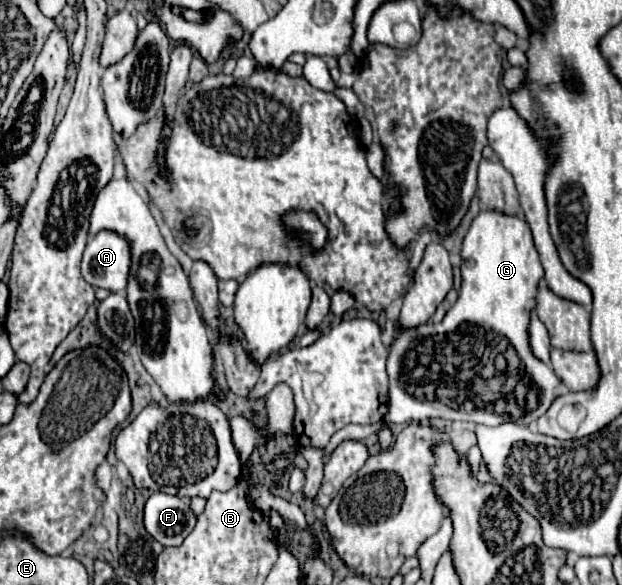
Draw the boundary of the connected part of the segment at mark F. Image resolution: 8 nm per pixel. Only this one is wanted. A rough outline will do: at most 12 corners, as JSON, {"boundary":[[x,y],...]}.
{"boundary":[[154,493],[146,531],[164,547],[180,545],[196,525],[190,503]]}

